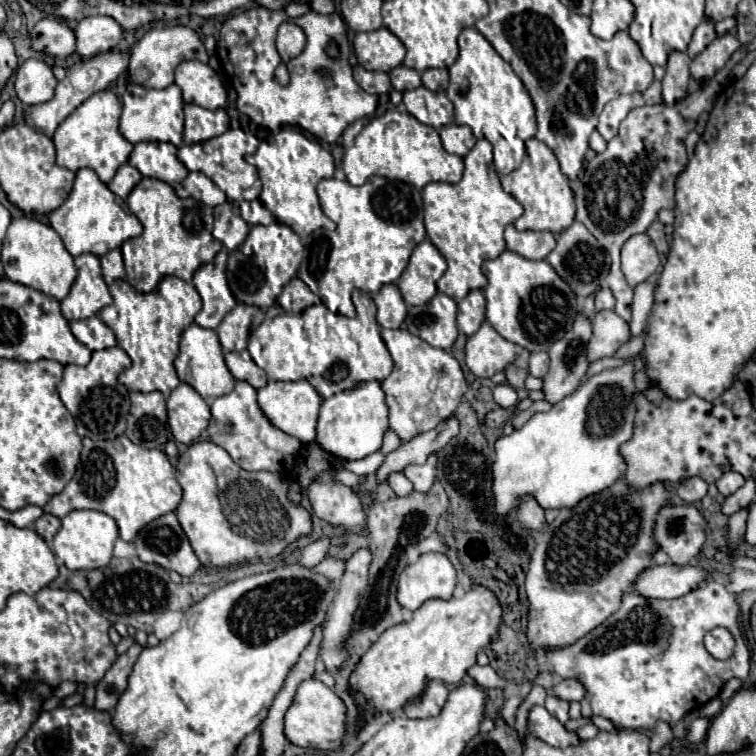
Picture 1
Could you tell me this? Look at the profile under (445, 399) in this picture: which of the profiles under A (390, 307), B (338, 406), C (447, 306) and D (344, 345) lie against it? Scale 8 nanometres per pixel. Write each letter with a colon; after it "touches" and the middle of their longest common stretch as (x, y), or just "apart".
A: touches (391, 328)
B: touches (385, 404)
C: touches (424, 340)
D: touches (389, 354)

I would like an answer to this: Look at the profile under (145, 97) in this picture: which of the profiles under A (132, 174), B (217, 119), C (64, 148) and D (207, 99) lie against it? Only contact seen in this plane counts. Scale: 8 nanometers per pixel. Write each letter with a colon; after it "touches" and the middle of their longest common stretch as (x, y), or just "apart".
A: apart
B: touches (183, 123)
C: touches (118, 122)
D: touches (181, 92)

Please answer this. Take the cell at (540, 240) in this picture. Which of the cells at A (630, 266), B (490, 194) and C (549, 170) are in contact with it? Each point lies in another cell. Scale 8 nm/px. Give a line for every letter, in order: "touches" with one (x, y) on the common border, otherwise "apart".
A: apart
B: touches (504, 236)
C: touches (534, 230)

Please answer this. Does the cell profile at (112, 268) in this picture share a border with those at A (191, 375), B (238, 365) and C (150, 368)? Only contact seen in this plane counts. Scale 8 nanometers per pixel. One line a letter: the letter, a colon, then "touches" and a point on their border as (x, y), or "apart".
A: apart
B: apart
C: touches (116, 280)

